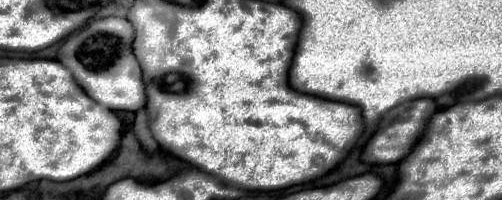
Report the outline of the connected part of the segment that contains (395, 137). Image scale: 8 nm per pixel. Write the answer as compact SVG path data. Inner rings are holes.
M432 99L408 101L408 103L402 103L394 109L390 109L388 113L384 113L380 123L378 123L376 133L368 139L368 143L362 151L362 163L370 163L370 165L398 163L404 155L408 155L408 151L412 149L416 139L420 139L420 135L422 135L428 119L432 117L432 113L436 113L436 103Z

